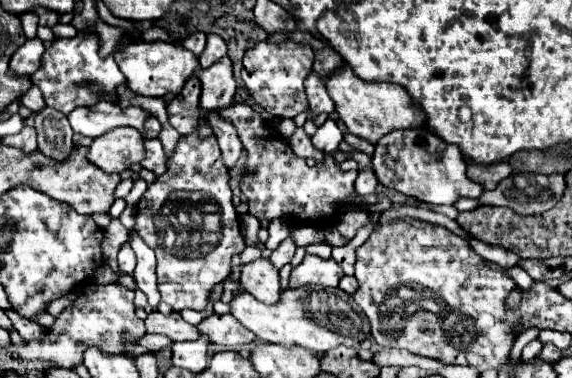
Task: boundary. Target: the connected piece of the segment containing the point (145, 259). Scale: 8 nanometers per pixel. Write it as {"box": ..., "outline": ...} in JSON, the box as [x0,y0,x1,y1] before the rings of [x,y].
{"box":[131,233,161,311],"outline":[[[131,233],[133,237],[133,251],[137,255],[137,267],[135,267],[135,281],[137,281],[137,287],[147,295],[147,303],[153,307],[153,311],[157,309],[159,301],[161,301],[161,295],[159,295],[159,289],[157,289],[157,275],[155,275],[155,253],[153,249],[149,249],[139,235]]]}

